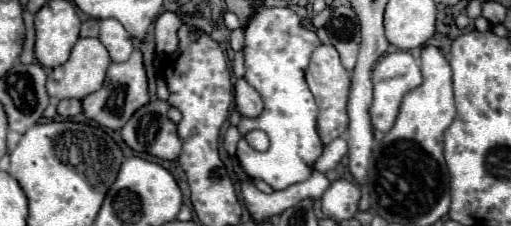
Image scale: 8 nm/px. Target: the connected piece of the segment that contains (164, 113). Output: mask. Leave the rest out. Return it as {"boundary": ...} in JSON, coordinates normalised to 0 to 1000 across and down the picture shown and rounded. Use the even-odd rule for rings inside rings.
{"boundary":[[[301,442],[278,469],[235,575],[239,619],[270,673],[290,673],[321,708],[344,708],[356,628],[344,593],[344,549],[329,522],[333,460]]]}

